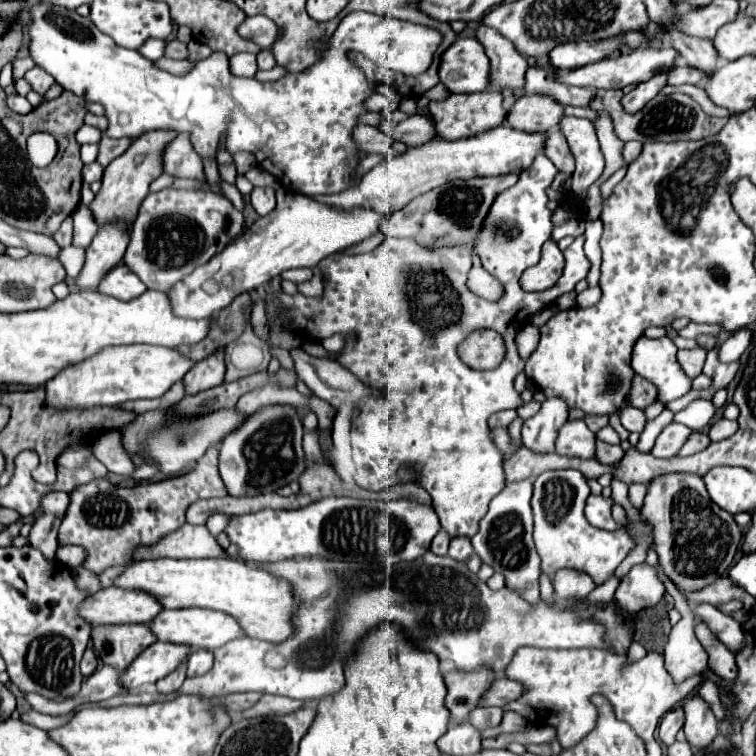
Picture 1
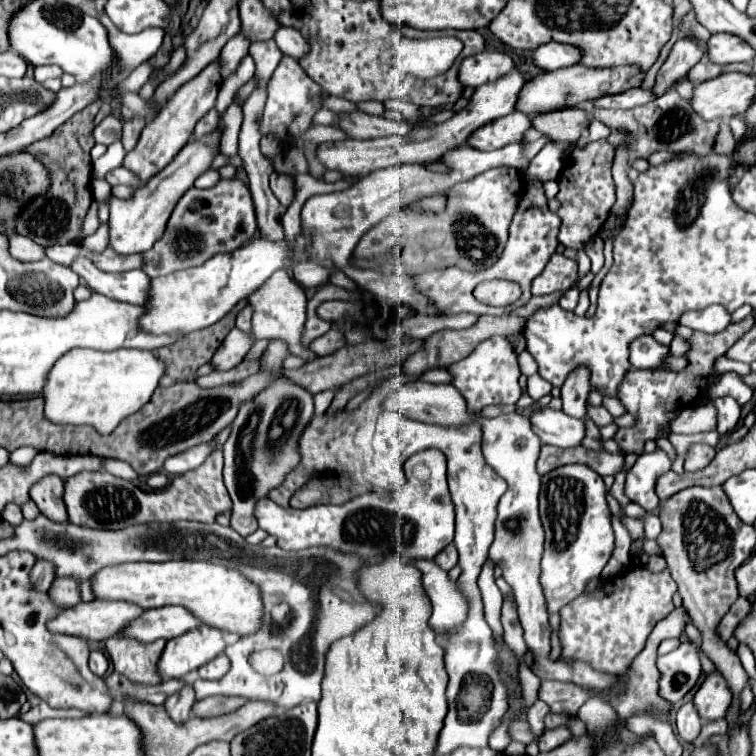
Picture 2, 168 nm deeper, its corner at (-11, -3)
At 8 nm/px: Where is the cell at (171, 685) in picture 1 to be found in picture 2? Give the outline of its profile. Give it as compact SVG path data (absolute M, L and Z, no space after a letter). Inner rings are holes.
M185 686L179 694L173 694L171 698L167 698L165 710L175 724L183 724L189 720L189 712L191 712L193 702L195 702L195 692L191 686Z

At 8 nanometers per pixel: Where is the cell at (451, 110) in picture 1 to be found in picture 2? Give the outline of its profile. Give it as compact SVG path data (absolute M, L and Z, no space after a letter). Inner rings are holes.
M511 112L499 118L499 122L489 122L487 126L481 126L475 134L471 134L467 144L477 150L499 150L507 144L521 142L529 128L531 120L527 118L527 114Z

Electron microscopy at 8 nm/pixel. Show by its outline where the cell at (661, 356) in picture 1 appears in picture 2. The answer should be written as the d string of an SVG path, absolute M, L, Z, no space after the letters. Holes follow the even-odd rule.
M643 334L643 336L635 338L629 346L629 362L633 368L657 370L667 356L669 356L669 348L659 344L657 340L653 340L651 334ZM645 338L647 338L647 342L645 342Z

